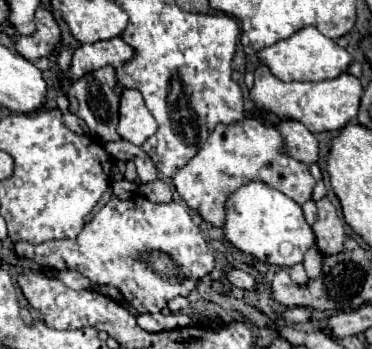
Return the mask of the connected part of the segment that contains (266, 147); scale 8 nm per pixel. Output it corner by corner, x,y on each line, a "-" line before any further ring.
246,118
228,126
218,124
200,152
184,168
178,170
174,176
174,186
182,200
214,226
224,226
226,198
250,180
262,180
292,198
296,204
304,204
310,200
316,180
310,176
306,164
280,154
280,148
280,134
260,118

